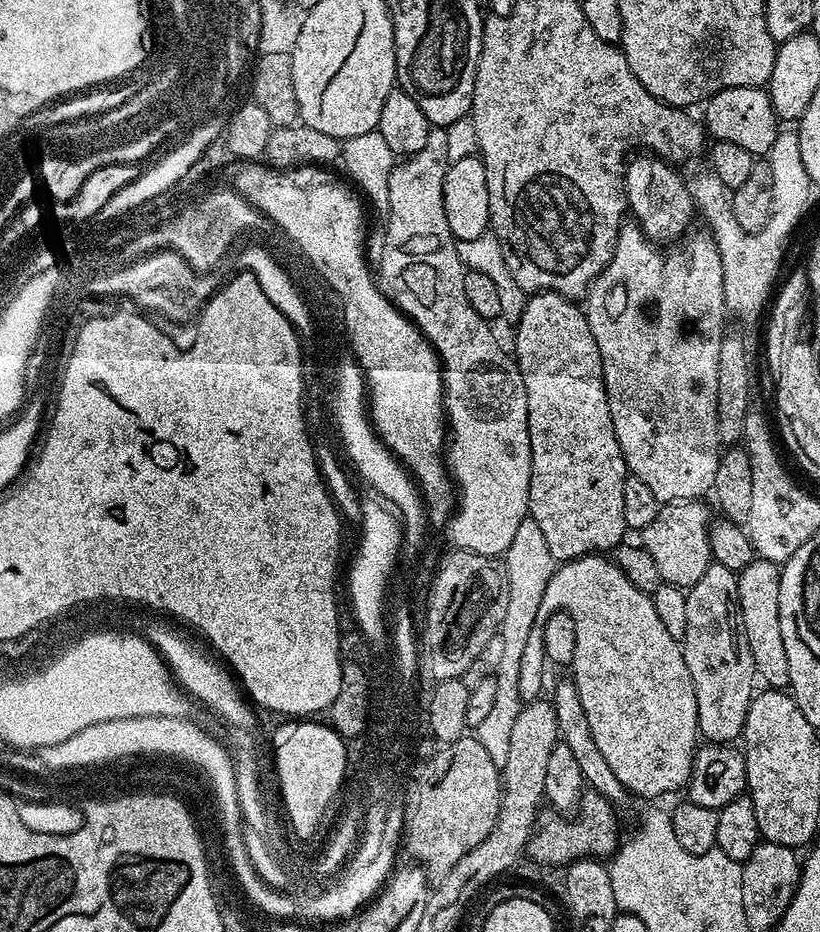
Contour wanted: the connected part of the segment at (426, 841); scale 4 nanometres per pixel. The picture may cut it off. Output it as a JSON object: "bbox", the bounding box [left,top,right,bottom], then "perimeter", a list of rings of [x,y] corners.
{"bbox":[402,734,501,882],"perimeter":[[[465,734],[450,743],[439,755],[433,756],[428,765],[418,772],[415,777],[416,785],[412,793],[407,793],[404,804],[404,827],[402,829],[402,844],[413,856],[415,863],[424,869],[424,875],[429,881],[438,882],[474,846],[478,846],[494,830],[494,822],[498,818],[501,798],[501,769],[486,754],[482,744],[475,735]]]}

